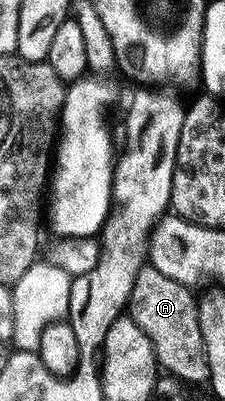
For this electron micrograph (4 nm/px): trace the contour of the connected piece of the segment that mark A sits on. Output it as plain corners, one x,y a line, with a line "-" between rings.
145,263
138,271
128,297
127,312
138,327
146,331
156,352
156,364
161,370
177,377
181,383
209,380
208,358
204,355
204,340
200,326
200,311
197,298
187,285
162,275
151,263

